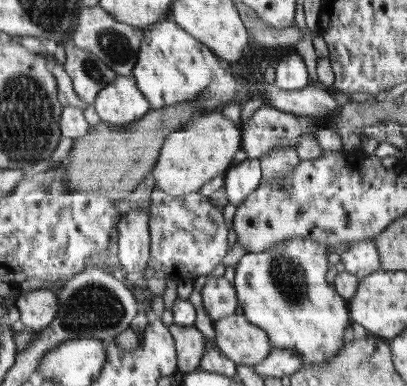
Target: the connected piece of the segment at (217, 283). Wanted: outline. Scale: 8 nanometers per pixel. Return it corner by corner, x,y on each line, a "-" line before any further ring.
224,276
208,278
201,294
203,306
212,322
232,316
238,308
239,298
236,287

